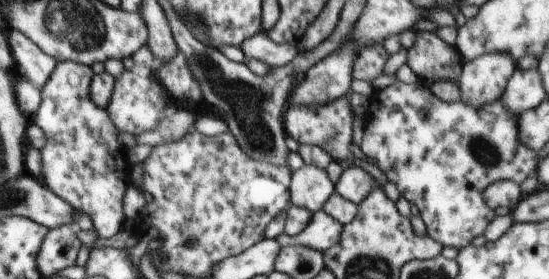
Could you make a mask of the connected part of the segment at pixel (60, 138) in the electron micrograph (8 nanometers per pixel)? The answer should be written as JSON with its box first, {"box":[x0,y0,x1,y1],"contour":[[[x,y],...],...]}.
{"box":[32,61,131,238],"contour":[[[75,61],[57,63],[49,80],[41,90],[43,102],[33,114],[32,122],[39,125],[47,136],[47,146],[43,148],[43,178],[41,183],[51,189],[59,198],[68,202],[73,208],[87,213],[100,234],[100,238],[111,238],[122,228],[124,221],[123,196],[131,184],[131,164],[127,156],[127,148],[121,144],[117,136],[118,129],[110,119],[106,109],[99,108],[90,98],[90,84],[93,71],[89,65]]]}

